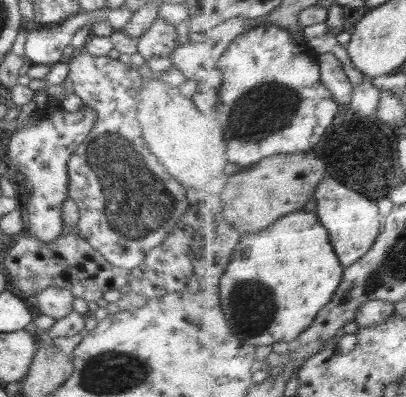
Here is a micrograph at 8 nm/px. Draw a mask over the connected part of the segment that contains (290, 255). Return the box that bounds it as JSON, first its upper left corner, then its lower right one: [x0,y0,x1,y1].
[219,210,345,347]

